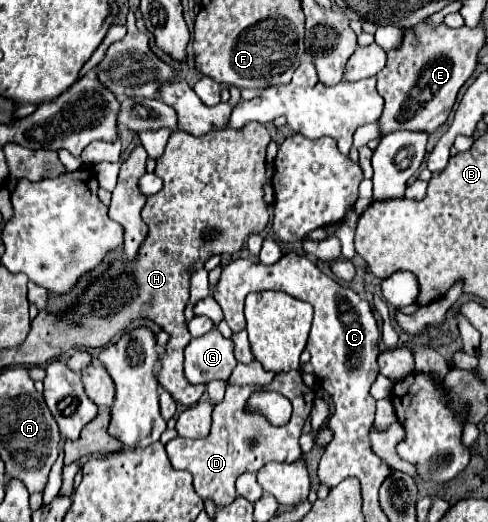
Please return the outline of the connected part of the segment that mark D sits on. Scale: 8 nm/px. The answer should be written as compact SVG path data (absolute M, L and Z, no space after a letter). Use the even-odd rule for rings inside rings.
M300 371L278 373L274 377L274 381L268 383L266 387L252 387L252 385L234 387L234 385L228 385L224 399L214 405L212 429L210 429L208 437L200 439L200 441L174 437L172 441L166 443L168 459L170 459L174 469L184 469L184 471L192 473L194 491L204 501L212 501L212 503L218 503L218 505L232 503L232 499L236 497L234 481L236 481L238 475L242 475L246 471L258 471L260 467L264 467L270 461L296 461L296 459L300 459L302 453L300 453L298 439L300 439L302 427L304 427L304 421L310 415L314 397L316 397L314 389L306 387ZM256 389L278 391L286 399L290 399L290 403L294 407L290 423L286 423L284 427L276 427L264 415L256 415L256 413L246 411L246 403Z

